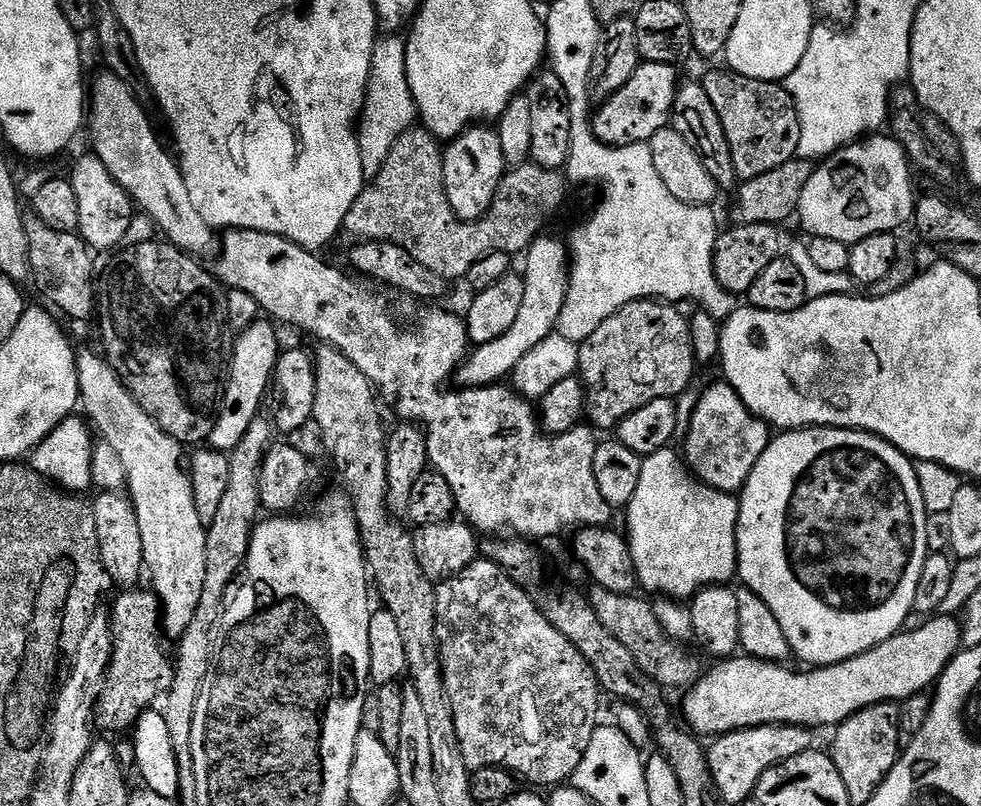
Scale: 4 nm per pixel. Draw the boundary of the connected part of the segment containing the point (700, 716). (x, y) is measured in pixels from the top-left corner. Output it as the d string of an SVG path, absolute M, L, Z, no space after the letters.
M936 614L924 624L924 628L916 628L913 632L909 630L901 630L896 633L895 636L891 636L886 642L882 642L878 647L866 650L862 654L858 654L854 658L849 660L843 660L837 664L825 664L823 666L813 667L811 670L804 670L808 672L795 672L794 669L788 668L787 663L775 664L769 660L759 660L753 656L747 654L737 654L731 658L721 659L713 666L712 670L708 671L698 680L691 688L687 689L683 693L684 696L684 713L682 712L682 719L693 732L696 733L697 737L715 738L717 736L725 736L728 732L737 732L743 728L757 728L758 726L766 726L767 724L797 724L800 728L807 728L809 730L817 730L816 728L828 728L831 729L833 726L839 726L842 721L850 719L854 714L858 714L864 708L869 708L875 704L891 704L893 702L902 702L906 698L910 698L914 694L919 692L928 692L939 681L940 675L946 670L946 666L952 660L952 657L957 652L961 651L961 621L955 616L944 616L945 614Z

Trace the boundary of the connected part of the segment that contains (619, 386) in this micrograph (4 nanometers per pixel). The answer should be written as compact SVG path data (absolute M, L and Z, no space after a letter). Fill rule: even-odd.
M659 299L635 300L622 310L610 314L580 345L580 366L578 375L584 383L584 407L591 427L619 429L620 424L634 410L654 402L658 398L679 398L683 392L693 387L692 375L698 371L694 358L694 346L690 346L689 317L679 312L672 302L661 302Z

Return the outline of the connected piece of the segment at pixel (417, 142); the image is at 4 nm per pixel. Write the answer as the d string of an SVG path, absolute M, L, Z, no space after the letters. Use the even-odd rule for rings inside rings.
M413 126L411 128L407 128L404 131L404 133L402 134L402 138L398 138L398 142L394 142L394 146L390 150L390 154L386 154L386 162L382 162L382 170L378 170L378 174L376 176L371 177L371 179L369 179L367 181L367 183L365 183L364 189L362 189L360 191L360 197L356 199L356 201L354 202L354 206L350 206L350 214L346 214L346 218L344 219L343 231L345 233L349 232L349 234L352 236L356 236L356 237L352 237L352 238L359 238L361 241L364 241L364 242L379 242L381 240L385 240L386 242L390 242L391 244L397 244L398 246L402 246L402 250L406 250L406 254L410 254L410 258L418 258L418 262L422 262L422 266L427 266L427 268L429 268L429 270L434 270L434 274L442 274L442 278L444 280L449 281L449 282L455 282L455 280L458 279L459 276L460 276L460 279L467 277L468 271L470 270L470 266L474 266L474 262L478 262L482 258L486 258L486 254L494 254L495 252L506 252L509 254L517 254L516 252L520 252L519 254L527 253L530 245L538 239L538 237L541 235L541 233L543 233L545 231L545 229L547 229L544 227L546 227L547 224L550 223L551 220L555 218L556 211L558 211L559 208L563 206L564 199L566 199L568 196L568 188L570 189L569 181L566 179L565 173L563 171L546 170L542 166L538 166L537 164L534 164L531 162L529 162L527 164L517 164L511 170L505 171L504 177L502 178L502 182L498 186L498 194L494 194L494 202L490 206L490 210L484 216L484 219L483 220L473 220L473 221L469 222L466 220L460 220L459 218L456 217L456 215L454 214L454 210L450 206L450 202L446 198L446 186L444 185L444 175L442 174L442 166L443 165L444 165L444 154L442 151L441 141L437 140L436 137L433 136L432 133L429 132L428 129L423 126Z

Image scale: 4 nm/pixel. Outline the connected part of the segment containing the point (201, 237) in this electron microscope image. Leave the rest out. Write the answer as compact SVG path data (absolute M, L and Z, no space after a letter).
M101 71L101 76L90 84L90 124L92 120L92 144L94 154L114 174L114 182L126 190L126 194L132 199L133 205L137 209L144 208L144 212L161 228L163 239L167 243L173 244L176 248L181 248L183 252L189 254L201 254L200 252L213 251L217 243L217 233L198 214L194 207L194 201L190 199L190 193L186 191L186 182L180 173L180 165L174 159L173 153L160 145L160 140L156 137L156 132L152 129L152 120L144 113L142 105L136 101L136 96L131 92L129 81L121 80L110 71Z

